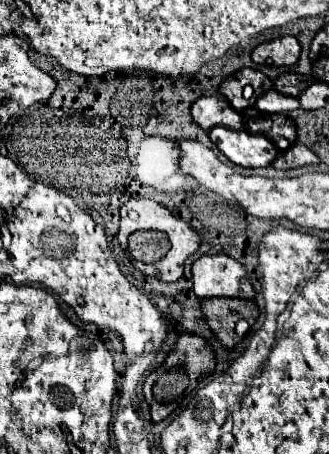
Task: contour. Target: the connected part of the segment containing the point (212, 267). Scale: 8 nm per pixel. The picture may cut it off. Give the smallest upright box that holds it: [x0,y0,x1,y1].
[191,255,253,299]

